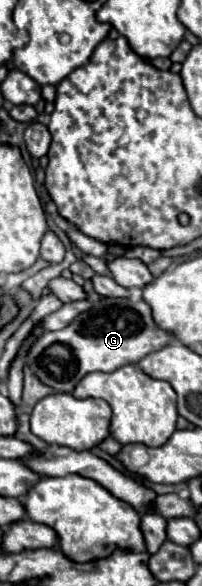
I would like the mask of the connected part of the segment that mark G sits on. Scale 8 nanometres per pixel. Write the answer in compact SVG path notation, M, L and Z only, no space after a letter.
M101 298L93 304L93 308L89 312L83 312L73 324L57 330L57 332L43 332L41 342L39 338L35 340L35 344L31 346L29 354L27 354L27 366L33 368L35 376L51 386L57 388L57 392L67 392L71 394L75 384L89 372L115 372L121 366L127 364L137 364L141 362L147 354L157 352L161 348L165 348L169 342L173 342L175 336L165 332L163 328L159 328L151 316L151 308L139 300L133 302L129 298Z

